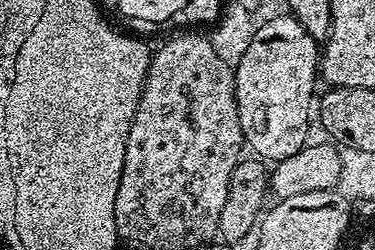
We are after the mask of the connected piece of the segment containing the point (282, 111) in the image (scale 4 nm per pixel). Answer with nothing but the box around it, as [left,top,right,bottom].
[234,16,318,164]

